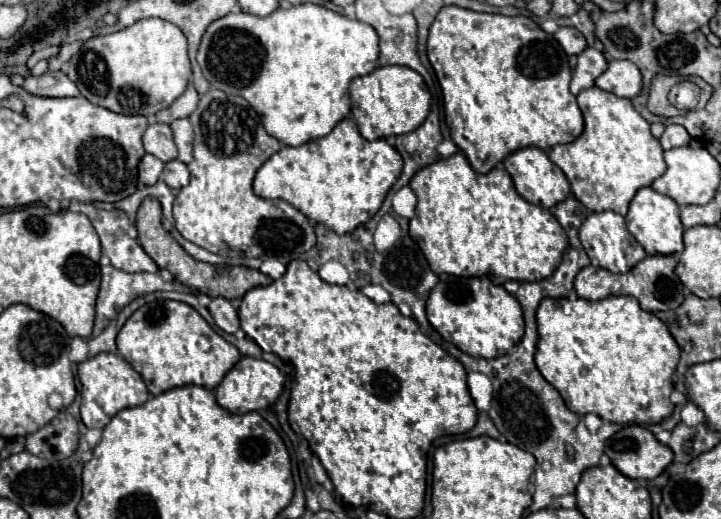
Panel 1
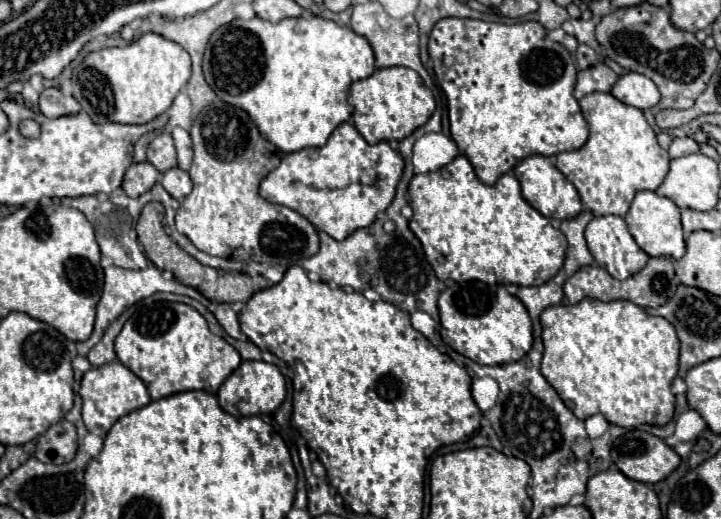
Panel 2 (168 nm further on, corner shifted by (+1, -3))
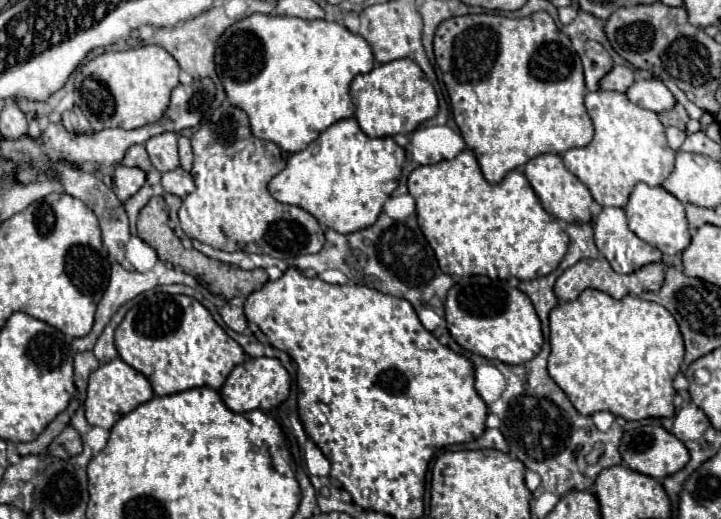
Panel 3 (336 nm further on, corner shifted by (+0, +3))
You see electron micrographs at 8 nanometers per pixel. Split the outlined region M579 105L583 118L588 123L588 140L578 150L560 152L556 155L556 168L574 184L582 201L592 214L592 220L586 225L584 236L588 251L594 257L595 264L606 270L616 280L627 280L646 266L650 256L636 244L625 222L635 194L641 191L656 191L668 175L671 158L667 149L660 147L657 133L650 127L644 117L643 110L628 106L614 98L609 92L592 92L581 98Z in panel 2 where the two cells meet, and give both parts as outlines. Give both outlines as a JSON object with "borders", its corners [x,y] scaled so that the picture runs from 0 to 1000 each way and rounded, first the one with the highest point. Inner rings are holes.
{"borders":[[[[821,177],[806,189],[803,202],[809,227],[816,237],[816,270],[802,289],[777,293],[771,299],[771,324],[796,355],[807,387],[824,416],[868,418],[881,374],[889,368],[910,368],[926,337],[931,304],[925,287],[915,283],[911,256],[902,245],[892,212],[871,204],[845,177]]],[[[822,416],[810,445],[816,484],[824,495],[825,509],[840,520],[854,539],[870,539],[872,532],[883,528],[896,513],[902,493],[882,470],[867,428],[860,416]]]]}

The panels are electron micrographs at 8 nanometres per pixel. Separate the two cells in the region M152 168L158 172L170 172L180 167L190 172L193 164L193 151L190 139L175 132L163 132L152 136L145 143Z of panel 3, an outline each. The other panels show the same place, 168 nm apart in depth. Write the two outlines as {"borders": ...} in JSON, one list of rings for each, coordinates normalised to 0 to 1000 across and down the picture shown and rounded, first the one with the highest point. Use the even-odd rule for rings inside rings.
{"borders":[[[[226,254],[226,258],[211,262],[201,276],[211,324],[216,324],[219,331],[236,331],[250,322],[247,260],[243,254]]],[[[247,260],[247,297],[250,301],[250,324],[264,331],[268,316],[268,291],[264,268]]]]}

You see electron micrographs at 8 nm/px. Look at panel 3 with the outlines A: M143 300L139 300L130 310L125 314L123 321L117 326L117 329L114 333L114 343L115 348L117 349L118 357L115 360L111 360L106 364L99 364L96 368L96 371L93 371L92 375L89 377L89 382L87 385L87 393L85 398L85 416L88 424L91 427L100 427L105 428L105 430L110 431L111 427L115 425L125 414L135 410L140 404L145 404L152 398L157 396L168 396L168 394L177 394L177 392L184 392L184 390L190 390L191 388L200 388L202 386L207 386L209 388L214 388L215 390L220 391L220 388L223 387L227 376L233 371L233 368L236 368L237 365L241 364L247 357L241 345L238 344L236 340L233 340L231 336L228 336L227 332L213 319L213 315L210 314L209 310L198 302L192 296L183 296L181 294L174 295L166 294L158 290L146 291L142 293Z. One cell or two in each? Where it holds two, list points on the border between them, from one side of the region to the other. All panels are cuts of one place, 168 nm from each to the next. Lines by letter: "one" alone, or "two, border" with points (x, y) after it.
A: two, border (118, 357), (134, 367), (150, 383), (155, 395)

